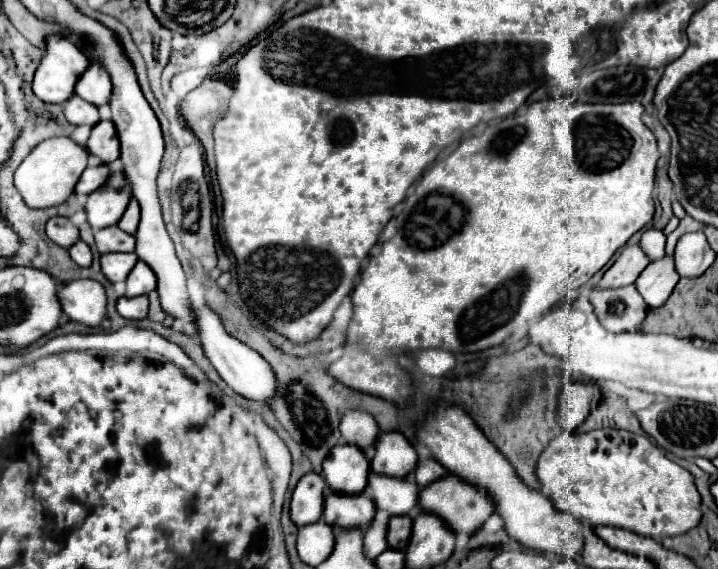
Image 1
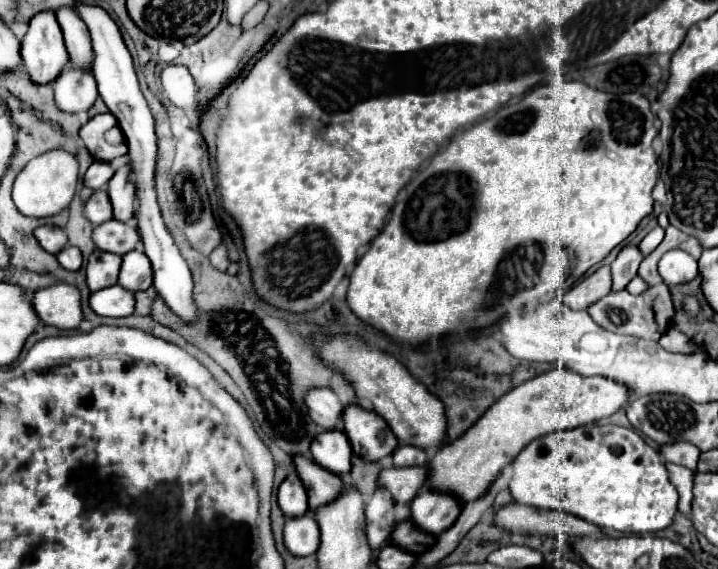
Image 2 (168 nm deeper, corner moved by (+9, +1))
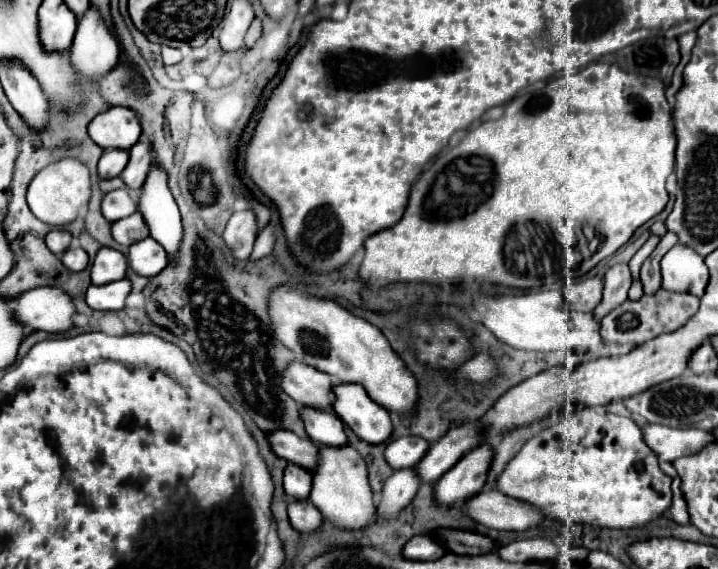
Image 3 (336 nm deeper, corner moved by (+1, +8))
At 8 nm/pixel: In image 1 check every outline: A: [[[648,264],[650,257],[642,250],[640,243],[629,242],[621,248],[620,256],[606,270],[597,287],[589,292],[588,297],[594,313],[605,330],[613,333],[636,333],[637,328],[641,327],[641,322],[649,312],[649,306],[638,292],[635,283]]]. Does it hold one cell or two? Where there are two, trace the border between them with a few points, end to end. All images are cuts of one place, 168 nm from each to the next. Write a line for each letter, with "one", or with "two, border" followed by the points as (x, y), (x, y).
A: two, border (634, 283), (628, 283), (619, 287), (597, 287)

